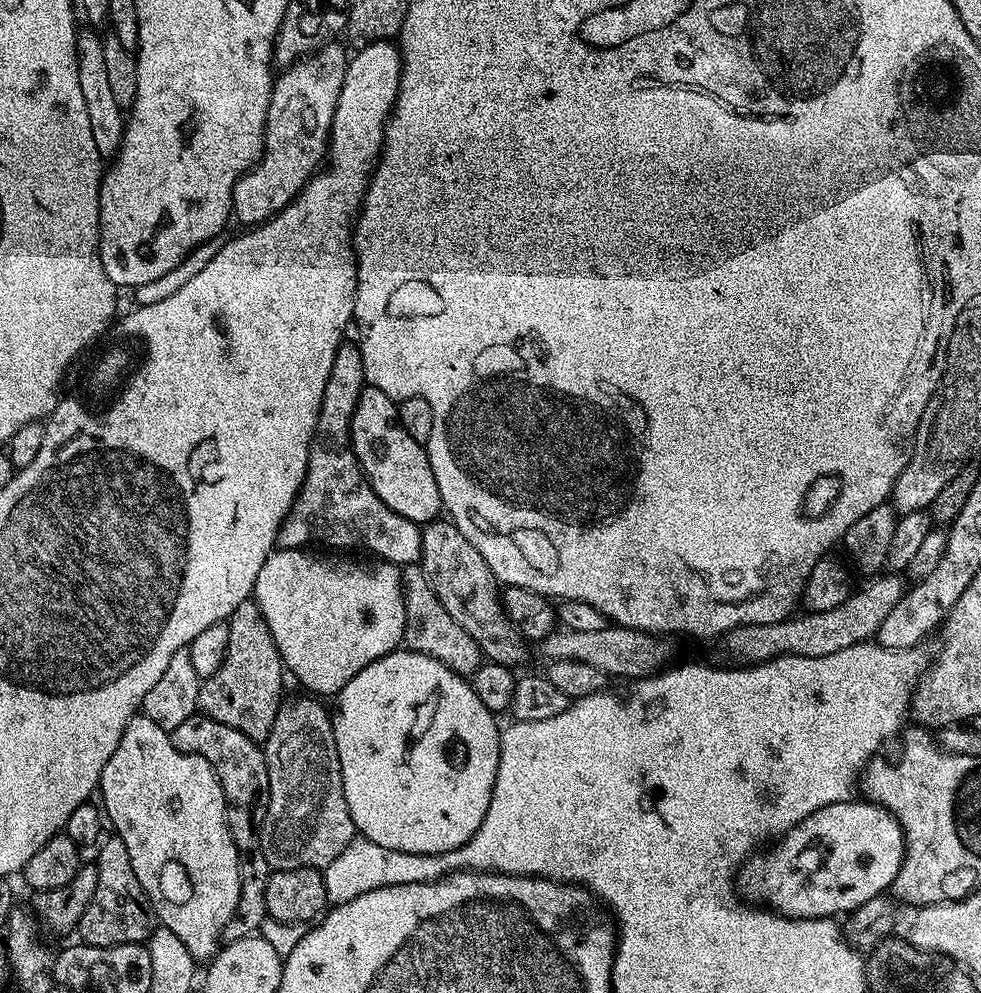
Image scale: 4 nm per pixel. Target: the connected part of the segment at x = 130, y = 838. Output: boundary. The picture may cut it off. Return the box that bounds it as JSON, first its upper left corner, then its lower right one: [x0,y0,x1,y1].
[98,714,242,961]

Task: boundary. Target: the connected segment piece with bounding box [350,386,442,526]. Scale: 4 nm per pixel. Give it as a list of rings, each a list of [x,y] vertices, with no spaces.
[[[365,386],[358,394],[358,402],[354,406],[352,415],[352,438],[350,447],[355,454],[359,467],[363,468],[364,476],[374,492],[394,510],[396,514],[402,514],[404,518],[410,518],[418,525],[431,524],[441,515],[440,491],[438,482],[435,481],[434,470],[430,466],[428,449],[421,441],[410,438],[410,434],[402,426],[400,421],[400,409],[393,397],[382,394],[382,390],[371,386]]]

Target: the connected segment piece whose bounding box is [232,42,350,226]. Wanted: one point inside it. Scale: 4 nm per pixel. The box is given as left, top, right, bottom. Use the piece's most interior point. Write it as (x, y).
(299, 121)

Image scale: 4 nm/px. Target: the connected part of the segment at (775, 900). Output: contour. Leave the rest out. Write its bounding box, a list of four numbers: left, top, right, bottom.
[738,798,904,920]

